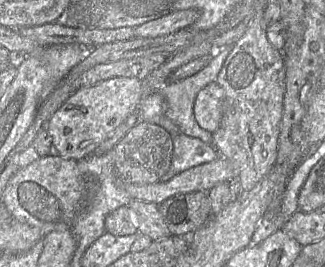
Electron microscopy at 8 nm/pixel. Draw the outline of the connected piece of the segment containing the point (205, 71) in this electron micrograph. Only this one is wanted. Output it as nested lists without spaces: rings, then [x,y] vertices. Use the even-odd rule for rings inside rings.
[[[228,45],[215,51],[201,71],[183,80],[167,81],[160,89],[167,104],[166,116],[177,125],[179,132],[211,145],[212,133],[198,125],[194,116],[194,103],[204,87],[216,82],[230,49],[231,45]]]

